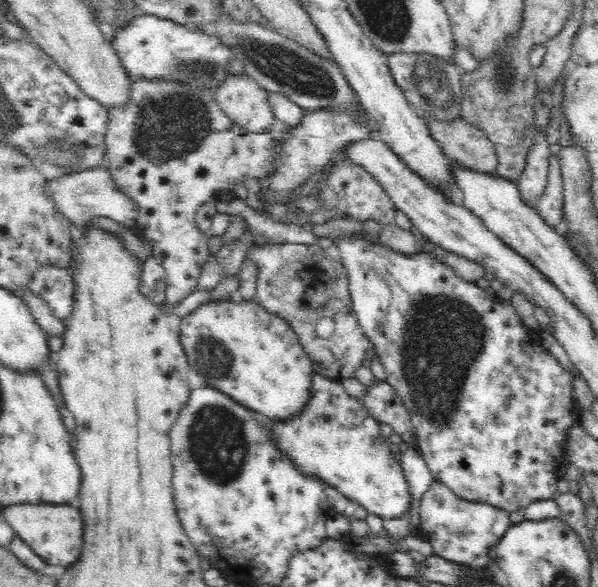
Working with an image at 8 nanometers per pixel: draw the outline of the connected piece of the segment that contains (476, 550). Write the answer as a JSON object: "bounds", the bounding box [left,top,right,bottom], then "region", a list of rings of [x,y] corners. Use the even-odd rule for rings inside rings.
{"bounds":[417,480,511,568],"region":[[[438,480],[421,496],[417,515],[423,530],[420,535],[431,543],[434,555],[471,568],[487,566],[495,546],[511,524],[507,511],[489,503],[460,498]]]}

